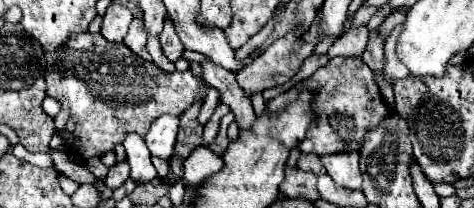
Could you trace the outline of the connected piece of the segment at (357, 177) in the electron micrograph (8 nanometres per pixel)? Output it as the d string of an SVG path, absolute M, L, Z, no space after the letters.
M333 153L321 157L323 167L331 179L347 189L361 189L361 171L359 171L359 153Z

